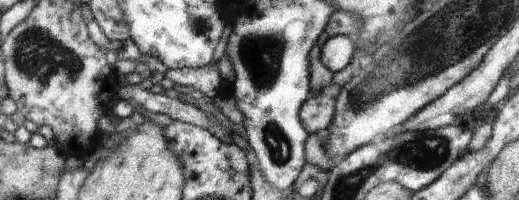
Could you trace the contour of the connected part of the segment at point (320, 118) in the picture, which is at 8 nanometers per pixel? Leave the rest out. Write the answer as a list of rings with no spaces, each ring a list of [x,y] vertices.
[[[332,82],[325,86],[311,100],[302,104],[301,117],[303,128],[311,134],[326,132],[336,113],[336,100],[341,87]]]

